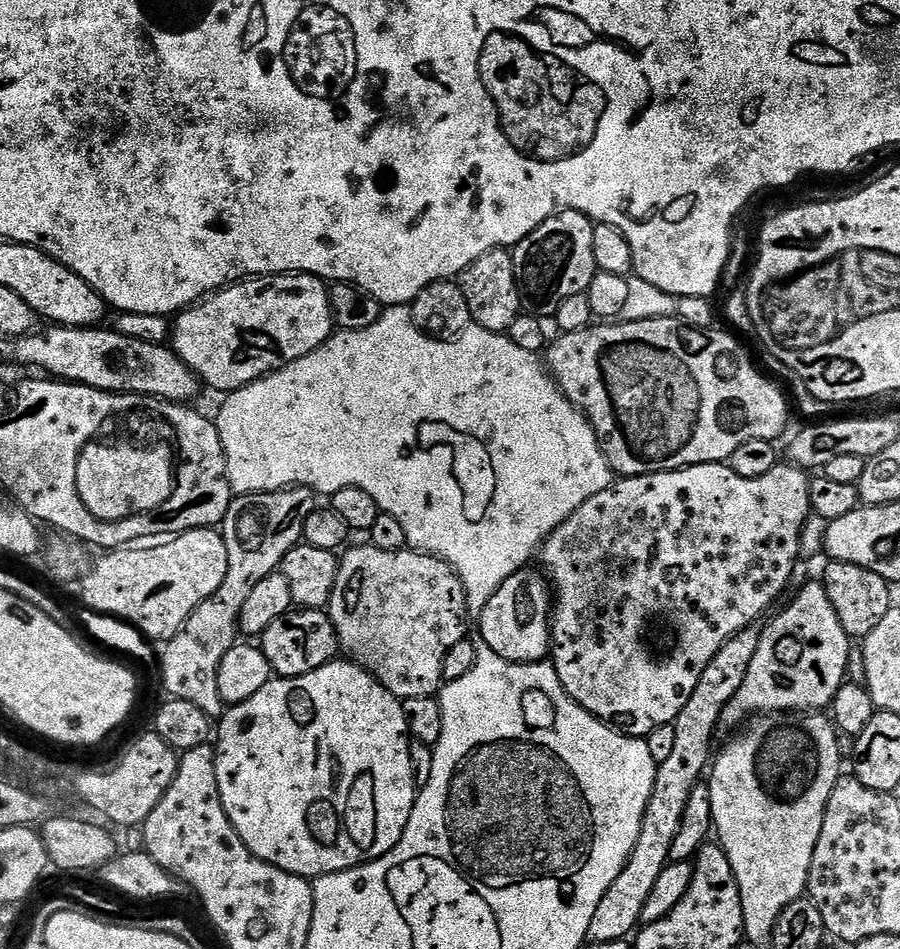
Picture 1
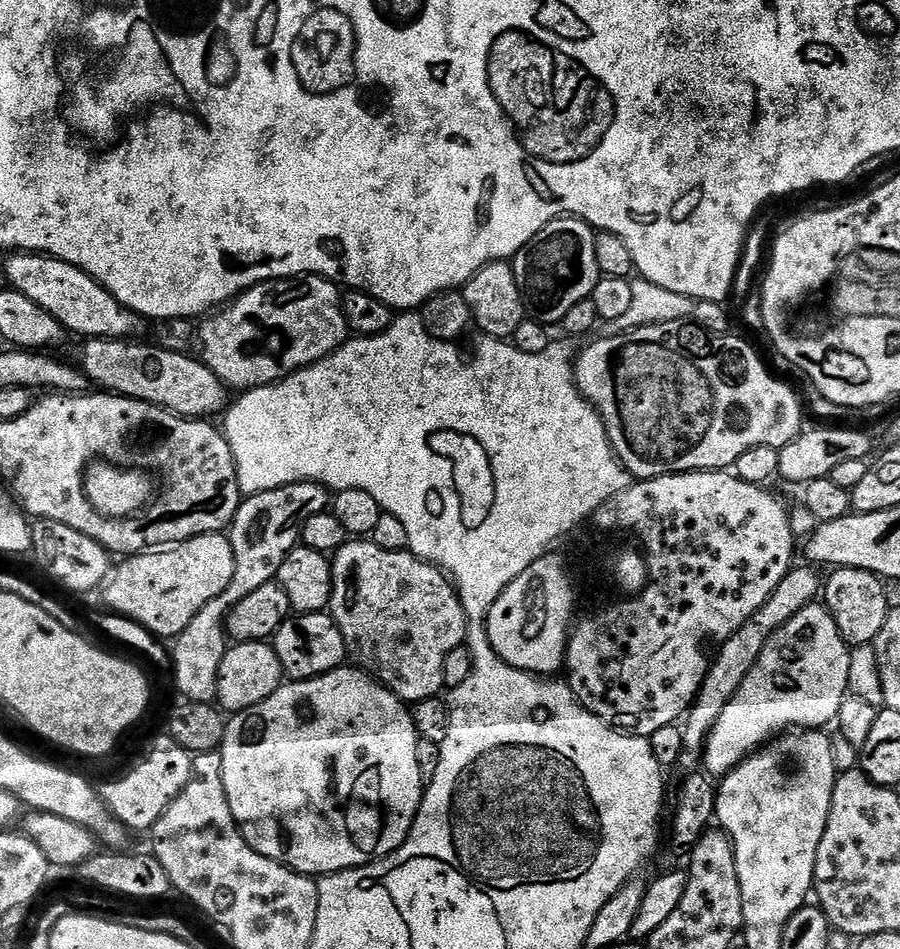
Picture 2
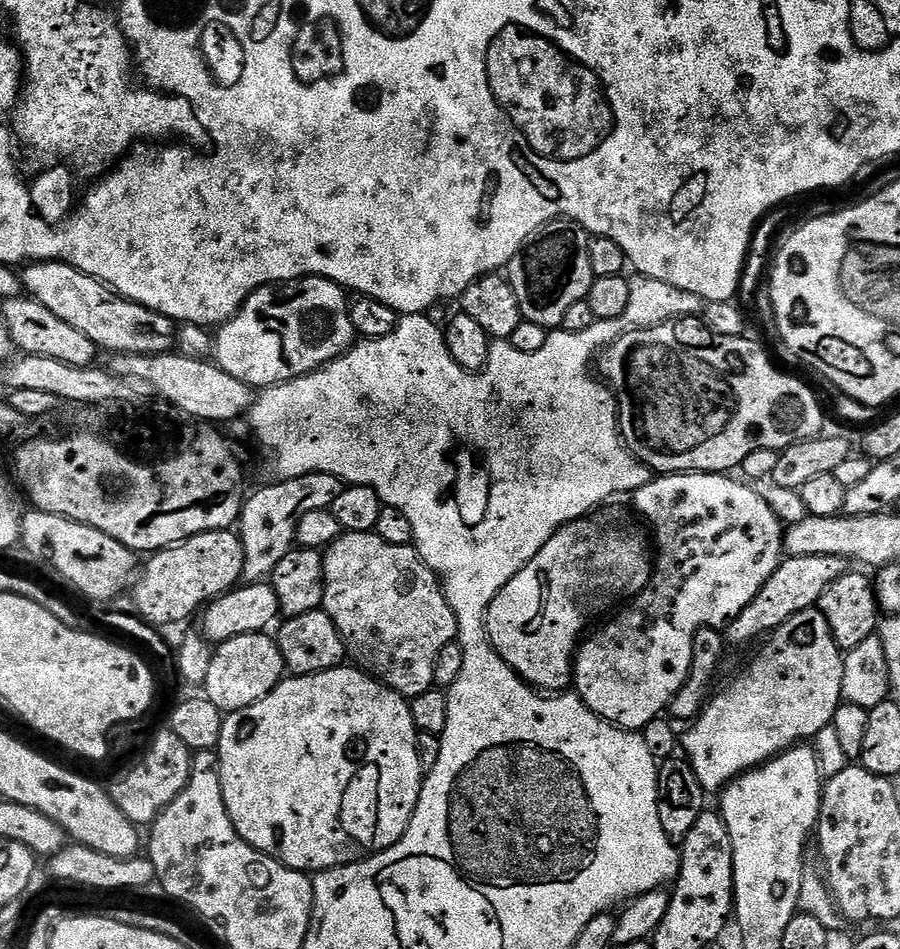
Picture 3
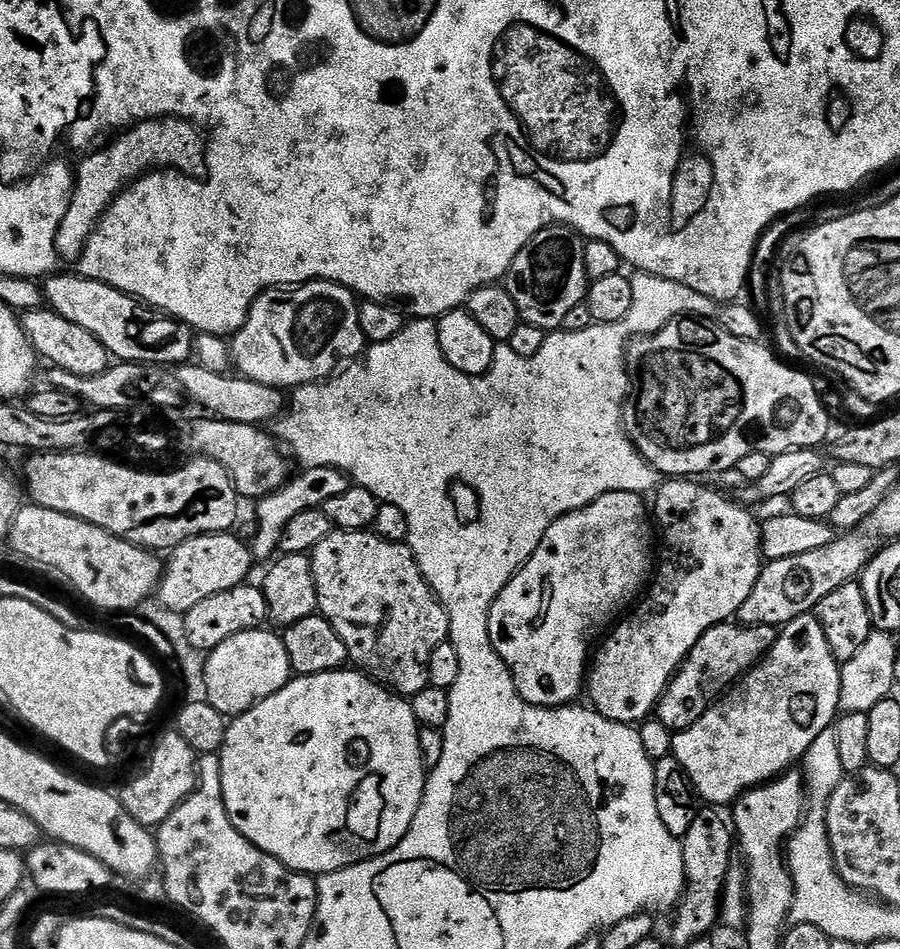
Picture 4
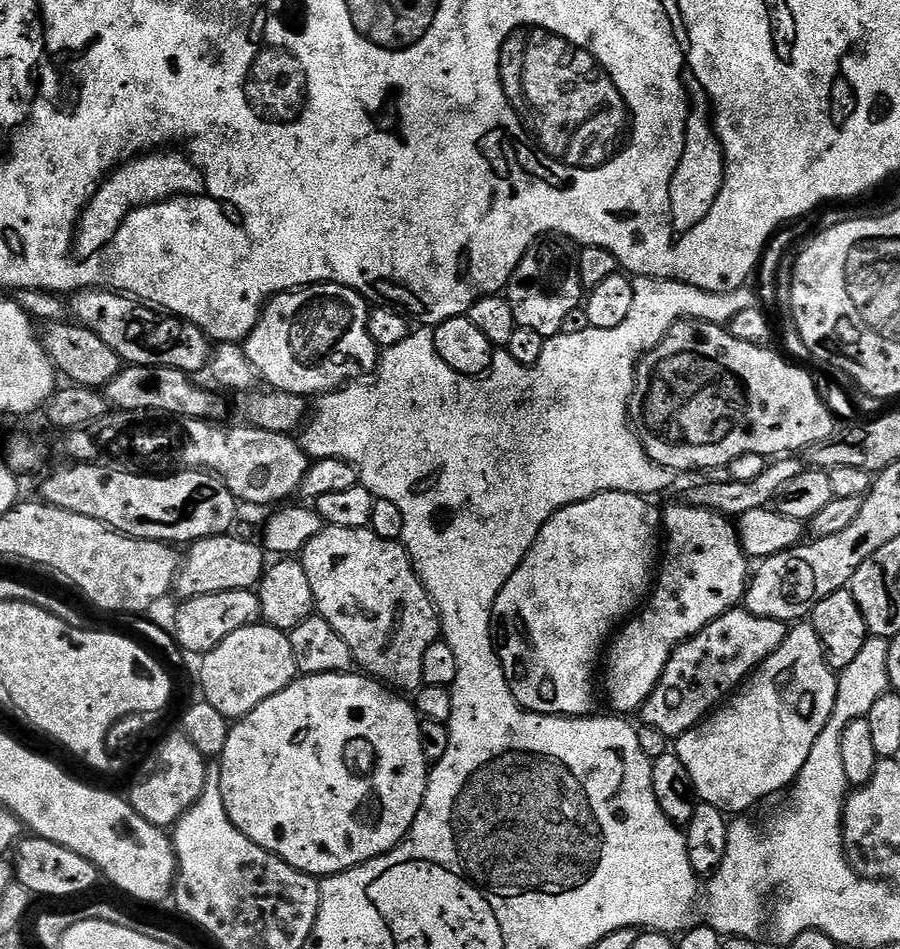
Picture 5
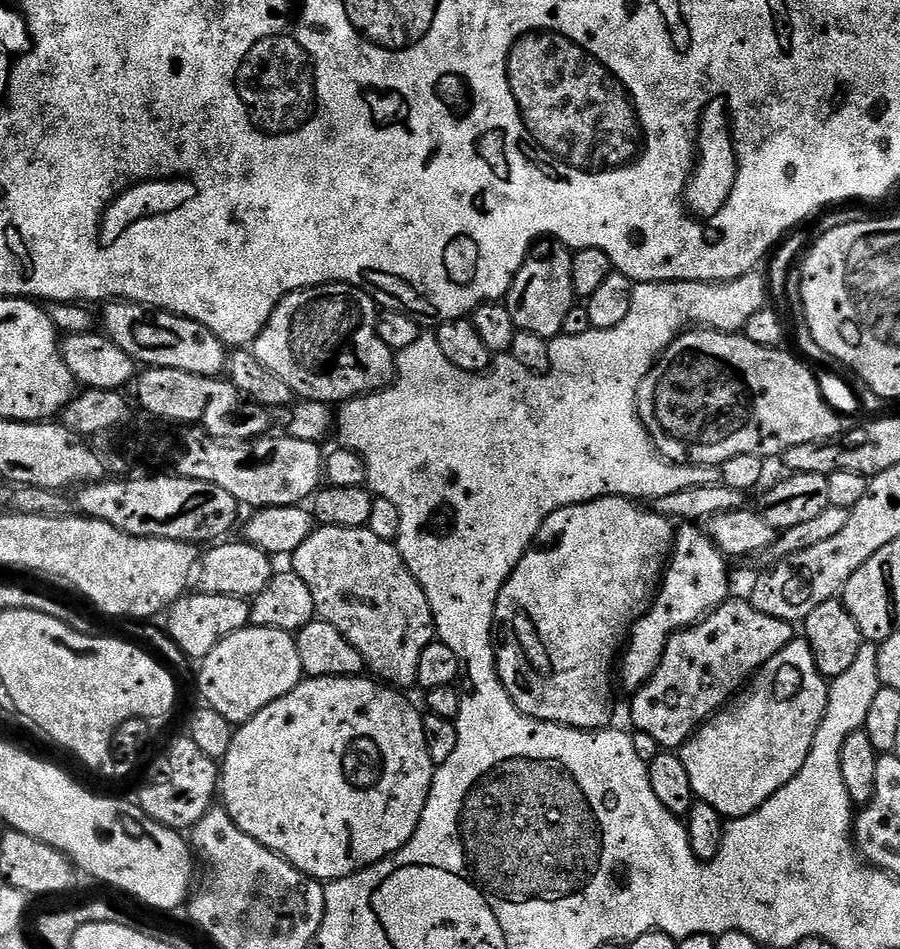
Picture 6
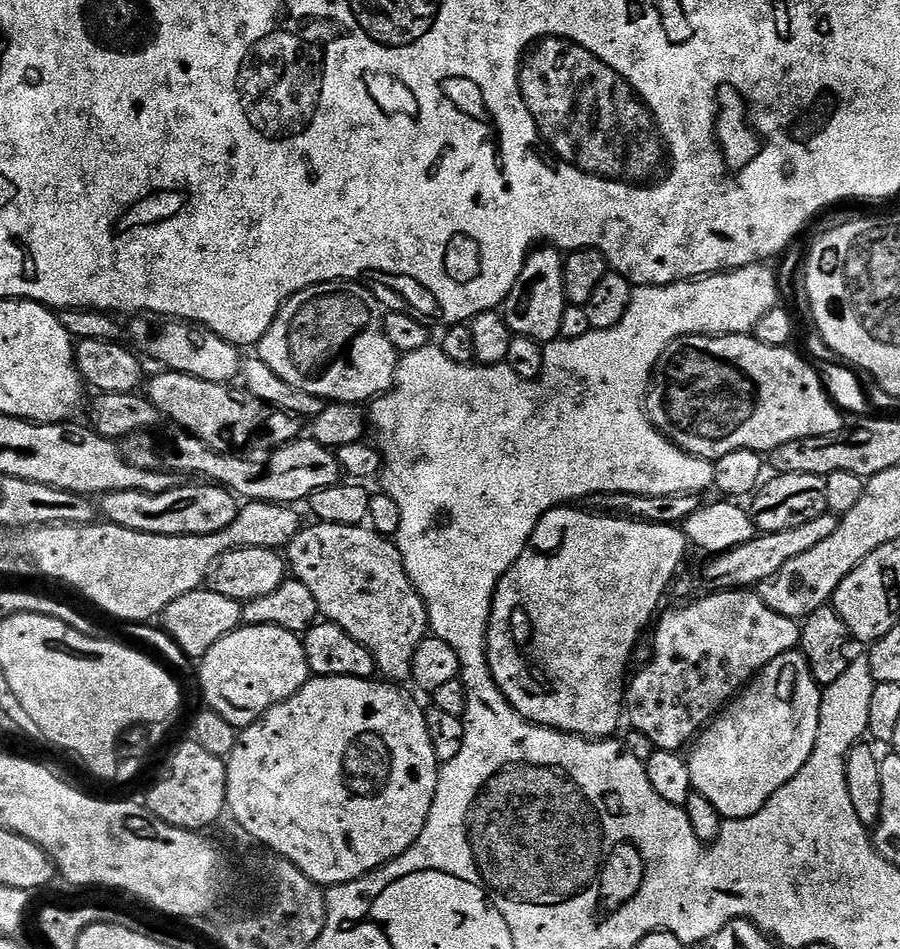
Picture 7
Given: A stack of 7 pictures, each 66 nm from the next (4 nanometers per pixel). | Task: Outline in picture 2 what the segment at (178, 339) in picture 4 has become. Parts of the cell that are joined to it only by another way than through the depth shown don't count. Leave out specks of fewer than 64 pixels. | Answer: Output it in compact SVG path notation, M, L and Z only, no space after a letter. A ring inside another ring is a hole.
M12 254L8 265L4 268L4 276L13 292L26 294L30 302L42 306L46 314L58 318L58 322L69 333L77 332L80 338L95 338L97 340L123 340L132 338L142 324L142 317L137 312L131 312L125 304L120 304L102 287L93 276L87 276L80 268L61 260L51 259L43 254Z

